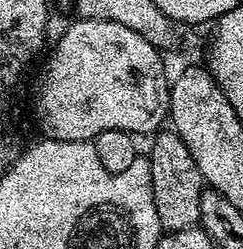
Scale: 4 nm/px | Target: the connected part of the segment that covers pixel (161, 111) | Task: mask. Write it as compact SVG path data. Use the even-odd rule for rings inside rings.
M78 17L74 21L70 21L65 29L60 31L58 38L61 39L58 40L57 47L54 48L53 55L50 56L49 63L45 66L45 75L41 78L41 95L37 98L37 122L41 125L42 135L45 138L67 140L68 142L92 142L94 138L99 136L99 132L107 132L108 130L125 130L134 136L140 136L140 134L149 136L160 131L169 118L170 83L167 78L165 82L165 70L161 67L162 55L159 51L131 28L124 27L119 23L112 23L111 20Z

